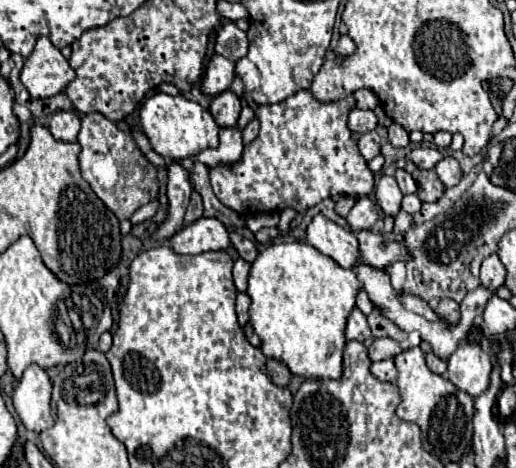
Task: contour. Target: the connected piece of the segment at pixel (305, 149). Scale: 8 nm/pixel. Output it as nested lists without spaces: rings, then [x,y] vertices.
[[[298,91],[276,105],[256,107],[254,113],[260,121],[260,133],[244,147],[242,161],[210,169],[216,197],[226,207],[246,217],[256,213],[280,213],[288,207],[304,211],[318,205],[322,199],[336,199],[338,195],[370,195],[374,191],[374,175],[348,129],[348,113],[352,109],[352,97],[320,103],[310,91]]]

